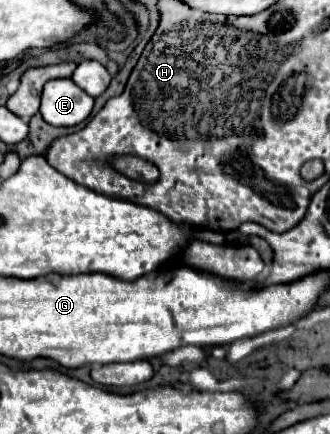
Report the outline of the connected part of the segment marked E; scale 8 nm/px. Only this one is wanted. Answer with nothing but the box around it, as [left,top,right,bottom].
[40,78,92,126]

